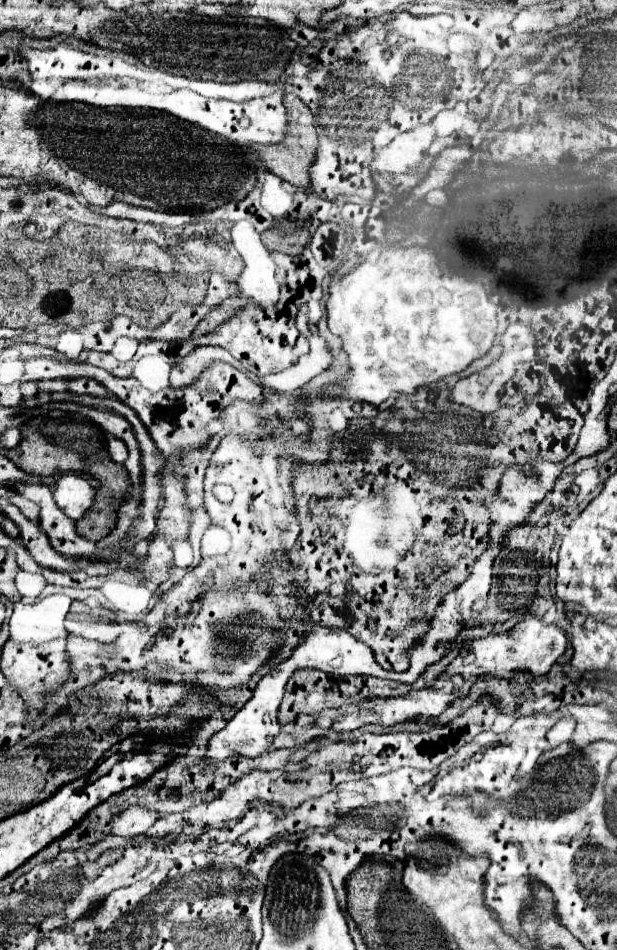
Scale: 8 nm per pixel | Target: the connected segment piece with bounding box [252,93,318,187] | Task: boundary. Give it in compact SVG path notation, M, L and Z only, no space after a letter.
M286 93L284 95L284 105L286 105L286 115L288 115L288 135L282 143L278 145L252 145L254 151L258 151L260 159L268 165L268 169L278 175L280 179L296 185L296 187L310 187L310 163L314 161L316 153L318 153L318 135L316 135L316 127L312 123L312 111L308 109L306 103L302 103L296 95Z

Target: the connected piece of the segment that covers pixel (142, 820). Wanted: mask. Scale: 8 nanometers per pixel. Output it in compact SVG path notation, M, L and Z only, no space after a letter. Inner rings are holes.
M132 805L130 809L126 809L118 817L114 817L112 835L136 837L140 833L146 833L154 825L156 819L158 819L158 815L154 811L140 807L140 805Z

